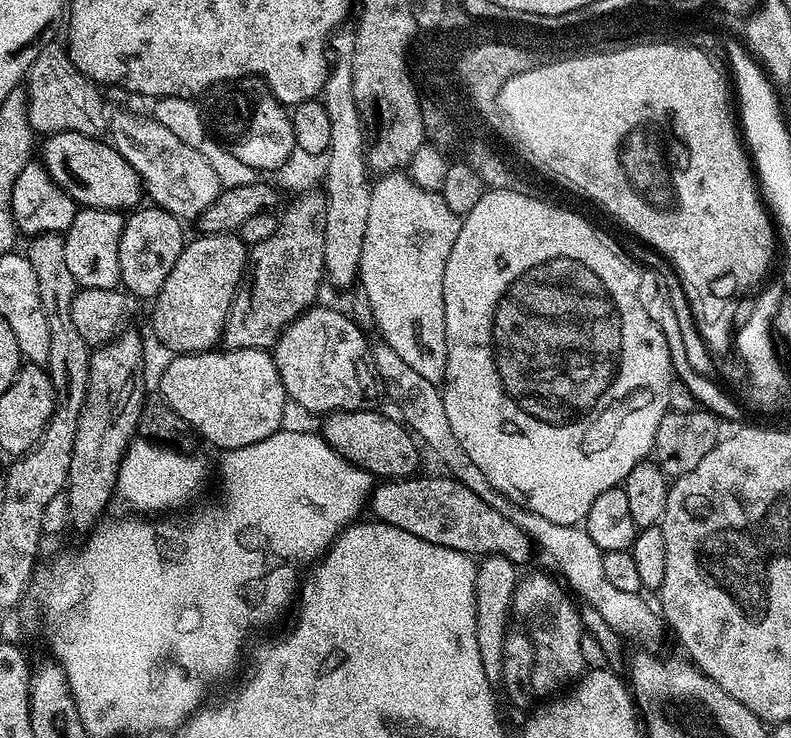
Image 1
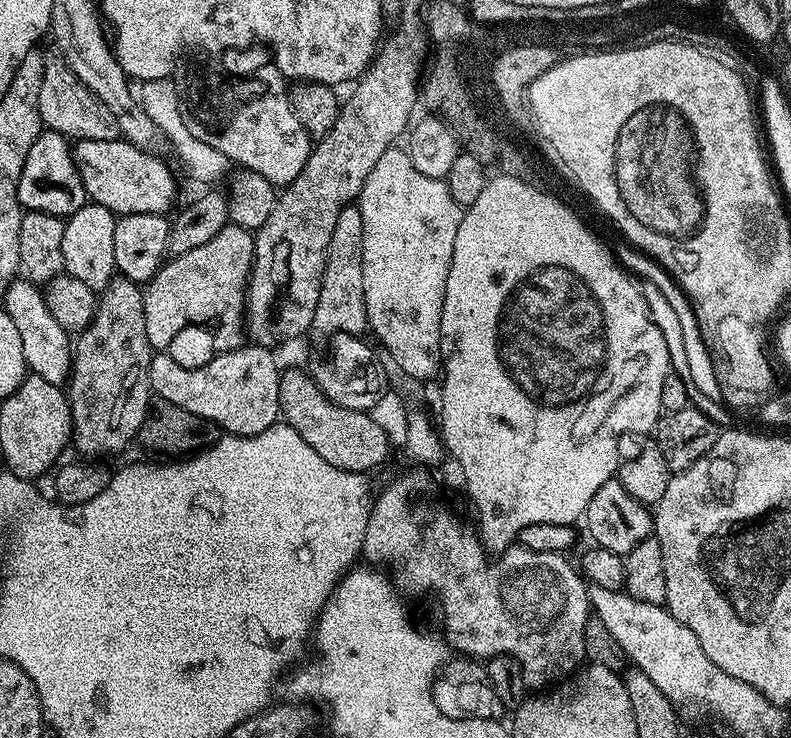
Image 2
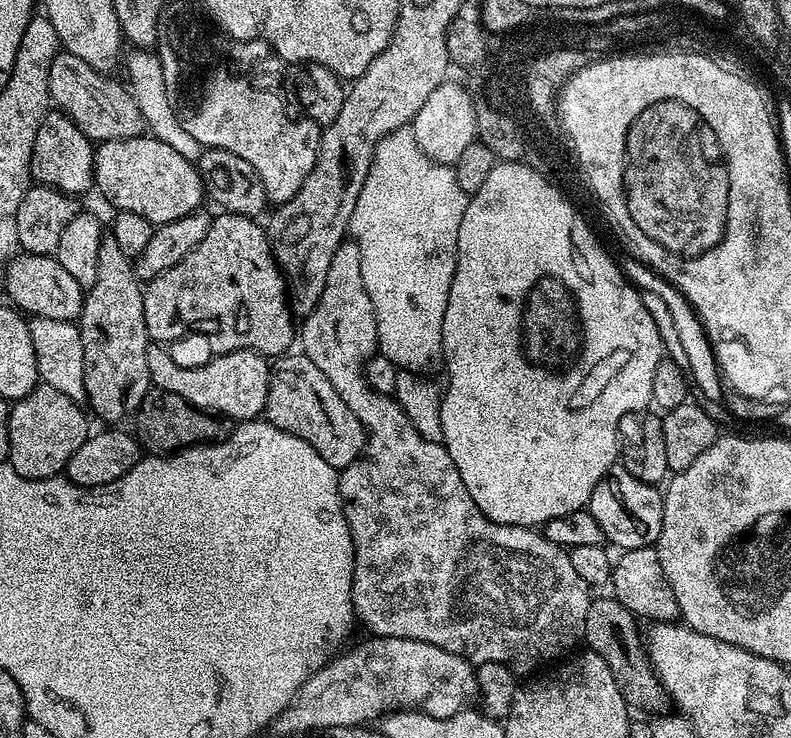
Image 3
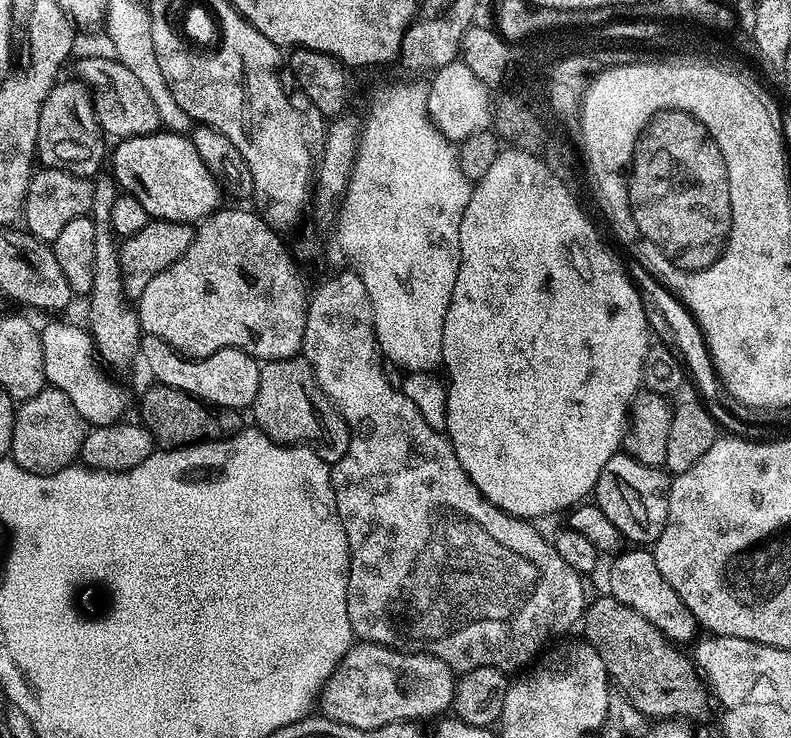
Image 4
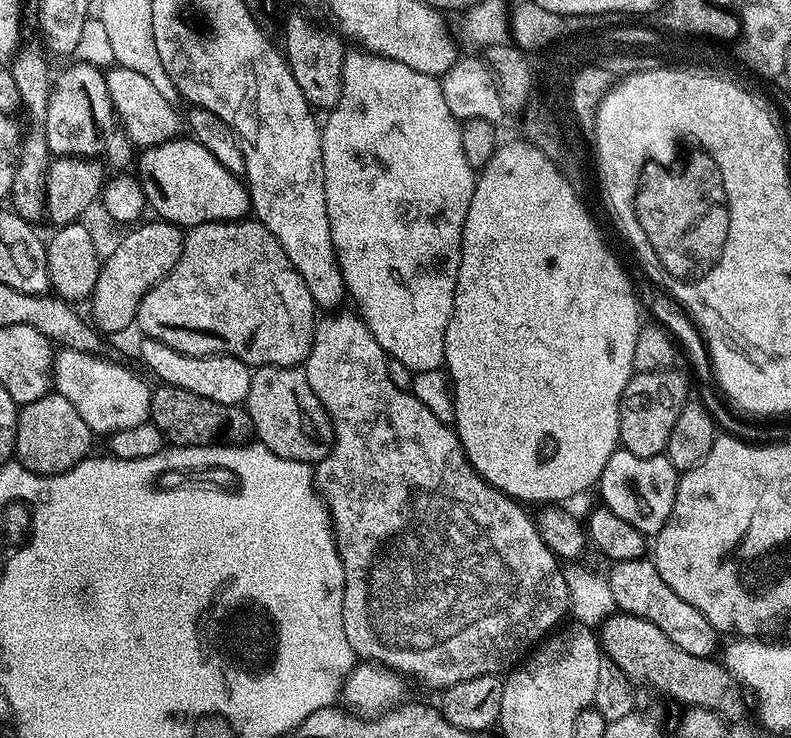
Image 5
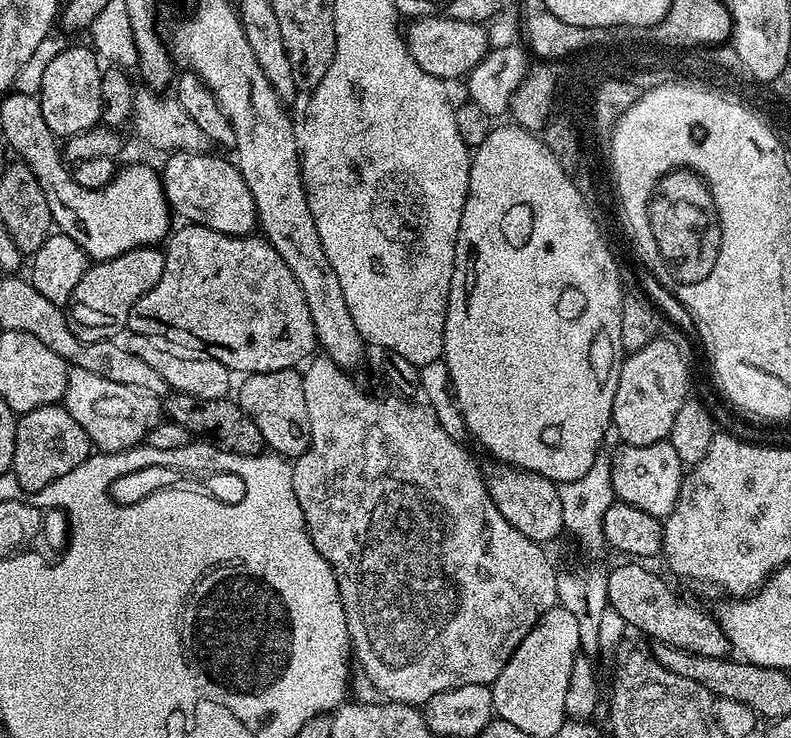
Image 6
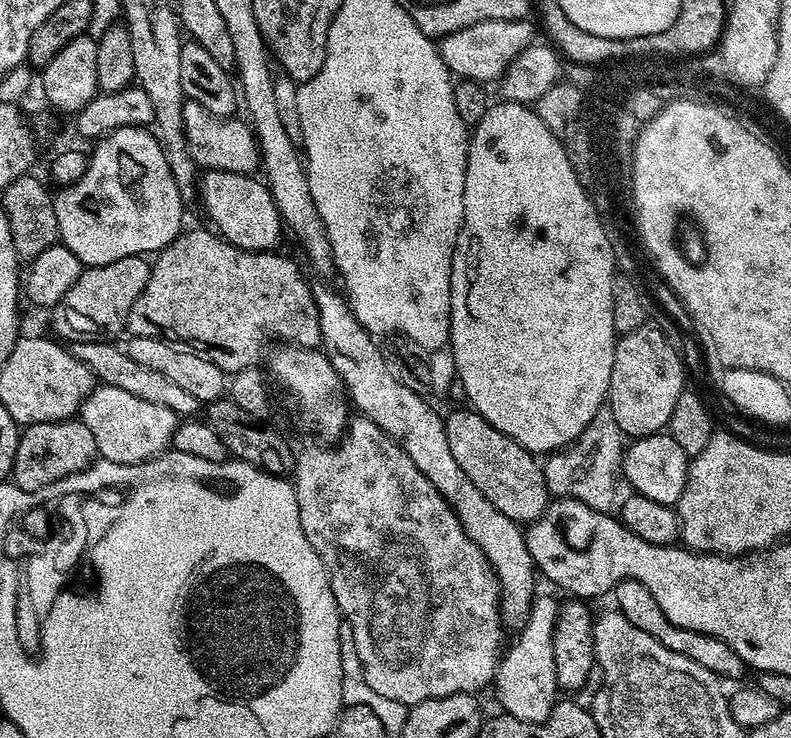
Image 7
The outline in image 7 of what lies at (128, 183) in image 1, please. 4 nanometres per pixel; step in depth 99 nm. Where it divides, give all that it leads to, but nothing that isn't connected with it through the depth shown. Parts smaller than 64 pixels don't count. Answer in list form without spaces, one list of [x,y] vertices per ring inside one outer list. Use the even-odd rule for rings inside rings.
[[[205,171],[200,180],[200,200],[204,202],[204,208],[212,219],[211,227],[225,240],[247,252],[271,252],[281,247],[280,239],[286,236],[286,229],[267,183],[260,178],[255,180],[256,178],[252,174]]]

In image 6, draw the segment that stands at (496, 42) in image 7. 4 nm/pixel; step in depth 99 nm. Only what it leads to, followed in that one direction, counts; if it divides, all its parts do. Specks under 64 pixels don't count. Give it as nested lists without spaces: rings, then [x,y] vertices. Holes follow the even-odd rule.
[[[421,16],[413,19],[409,24],[412,25],[409,28],[407,25],[406,39],[414,62],[418,62],[418,66],[422,66],[426,74],[434,74],[442,81],[453,82],[452,80],[458,79],[459,76],[467,77],[490,51],[488,29],[483,23],[475,20]]]

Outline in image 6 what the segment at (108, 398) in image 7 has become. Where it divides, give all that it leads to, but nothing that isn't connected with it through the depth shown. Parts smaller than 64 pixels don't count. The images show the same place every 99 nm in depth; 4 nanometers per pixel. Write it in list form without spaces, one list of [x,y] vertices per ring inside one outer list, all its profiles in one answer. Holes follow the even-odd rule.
[[[69,367],[66,394],[62,401],[64,409],[86,430],[93,445],[100,452],[124,452],[128,448],[137,447],[147,437],[150,429],[162,419],[162,404],[157,396],[146,390],[138,390],[138,386],[122,386],[122,382],[110,382],[110,378],[101,378],[98,374],[90,374],[90,370]]]

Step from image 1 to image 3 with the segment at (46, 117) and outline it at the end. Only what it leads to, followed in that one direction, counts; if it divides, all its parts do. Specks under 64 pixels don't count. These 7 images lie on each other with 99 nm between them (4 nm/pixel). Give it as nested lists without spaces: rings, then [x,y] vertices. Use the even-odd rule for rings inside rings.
[[[63,50],[57,52],[54,62],[50,62],[51,103],[70,117],[78,130],[82,130],[82,134],[86,134],[93,142],[134,138],[146,128],[142,110],[138,110],[138,102],[132,97],[131,91],[112,78],[82,62],[82,58]]]

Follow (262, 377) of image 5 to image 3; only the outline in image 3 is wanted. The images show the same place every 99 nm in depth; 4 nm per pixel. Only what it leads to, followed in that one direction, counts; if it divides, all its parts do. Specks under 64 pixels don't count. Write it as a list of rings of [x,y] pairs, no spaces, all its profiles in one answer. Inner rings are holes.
[[[292,355],[277,356],[271,361],[263,415],[278,426],[278,430],[294,434],[318,450],[318,454],[322,454],[332,468],[343,470],[350,467],[366,447],[362,422],[358,422],[354,410],[338,398],[338,390],[330,386],[330,378],[326,378],[326,374],[322,374],[322,370],[318,370],[308,356]]]

